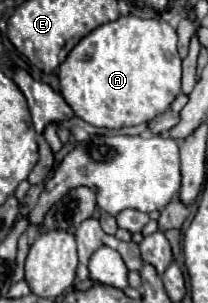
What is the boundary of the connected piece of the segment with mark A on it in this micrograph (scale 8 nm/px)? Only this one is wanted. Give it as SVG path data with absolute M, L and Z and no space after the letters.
M121 16L87 34L59 66L61 96L91 126L137 126L163 114L181 92L177 34L163 20Z

